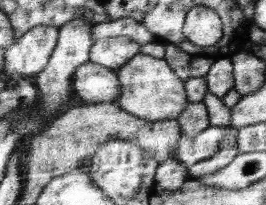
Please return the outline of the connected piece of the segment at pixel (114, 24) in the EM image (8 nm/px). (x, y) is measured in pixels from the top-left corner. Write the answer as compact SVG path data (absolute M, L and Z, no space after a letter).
M128 18L106 20L93 25L93 42L109 37L127 37L138 45L149 44L156 40L154 34L151 34L140 22Z

